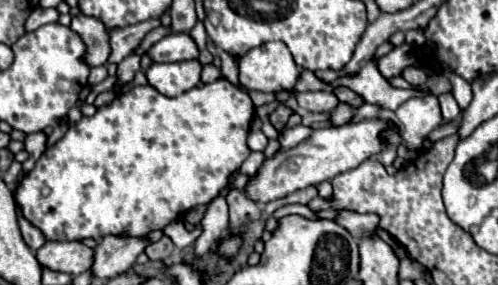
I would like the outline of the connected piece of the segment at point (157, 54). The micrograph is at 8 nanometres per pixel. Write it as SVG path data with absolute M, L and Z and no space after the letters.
M186 33L164 35L158 43L148 49L148 55L154 63L176 63L198 57L198 47L194 39Z

